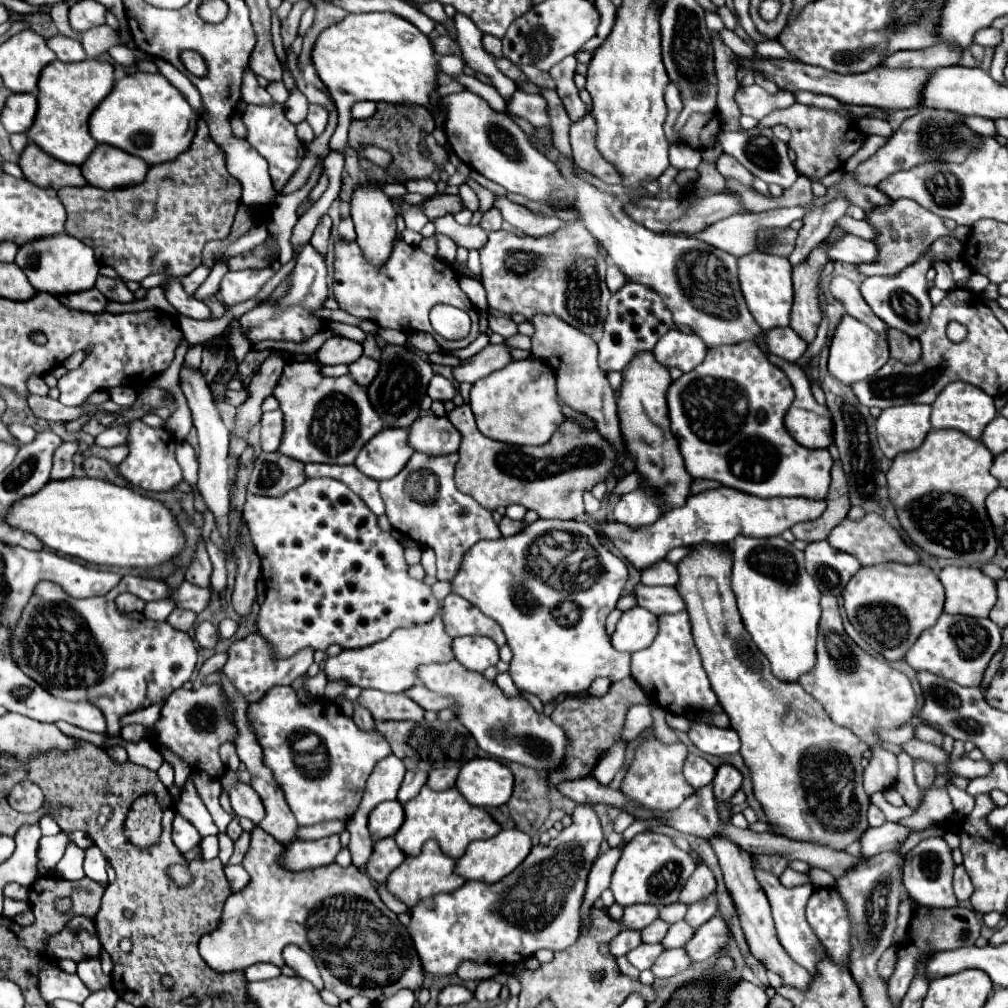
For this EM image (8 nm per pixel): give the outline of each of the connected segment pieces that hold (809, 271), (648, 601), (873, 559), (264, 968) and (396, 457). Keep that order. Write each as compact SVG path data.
M834 227L832 233L802 261L792 265L792 279L794 279L794 305L790 315L790 327L806 341L814 341L818 323L820 323L820 309L816 299L816 285L820 279L820 273L824 265L830 261L828 249L836 239L844 237L846 231L840 231L840 227Z
M636 585L634 589L638 597L638 605L652 611L654 615L662 613L678 613L686 609L684 599L676 591L676 587L646 587L646 585Z
M866 513L864 519L860 521L852 521L852 519L844 519L842 523L838 523L828 539L826 539L834 549L840 549L852 557L856 557L860 561L862 567L866 565L880 565L880 563L918 563L920 555L916 553L916 549L912 549L908 543L904 543L904 539L900 537L898 529L894 529L882 515L878 513Z
M256 963L248 969L244 969L246 979L248 981L264 981L264 979L272 979L280 975L280 967L272 965L272 963Z
M382 429L368 441L356 457L356 467L370 479L392 479L402 471L414 449L408 445L408 433L396 429Z

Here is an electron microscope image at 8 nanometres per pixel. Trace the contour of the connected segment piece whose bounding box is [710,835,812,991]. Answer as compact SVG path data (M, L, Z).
M712 835L710 845L718 857L720 867L722 867L726 889L734 901L734 907L736 907L736 913L740 917L740 925L742 925L742 931L744 931L744 937L746 937L746 943L748 943L752 955L756 959L764 959L764 965L772 967L772 971L782 977L782 983L786 987L806 991L812 983L812 975L808 975L808 971L804 971L804 967L800 967L798 963L792 963L792 959L788 959L788 953L784 951L784 947L780 947L780 943L776 939L776 929L772 923L770 903L766 899L764 889L756 881L756 875L752 869L752 855L746 853L744 849L740 849L734 841L730 841L724 835Z

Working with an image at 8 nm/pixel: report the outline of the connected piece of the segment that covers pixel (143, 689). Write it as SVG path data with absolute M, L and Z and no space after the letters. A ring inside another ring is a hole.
M122 577L120 583L104 597L92 599L72 599L54 583L38 583L28 609L24 609L16 633L12 633L12 655L16 657L22 671L36 679L42 687L52 691L52 695L72 701L90 701L104 711L106 733L118 735L120 715L150 707L168 697L174 689L182 687L191 678L196 667L196 645L190 635L172 629L168 623L156 623L144 619L142 613L120 613L116 607L116 597L122 591L134 593L144 601L170 599L176 607L182 609L204 609L210 603L210 589L198 587L190 581L182 581L178 587L172 587L166 581L152 581L140 577Z

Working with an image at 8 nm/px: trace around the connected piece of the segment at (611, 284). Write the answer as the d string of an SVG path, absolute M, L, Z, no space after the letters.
M608 267L608 273L606 273L606 285L610 291L618 291L620 287L626 285L626 279L624 275L620 275L620 271L616 271L616 267Z

